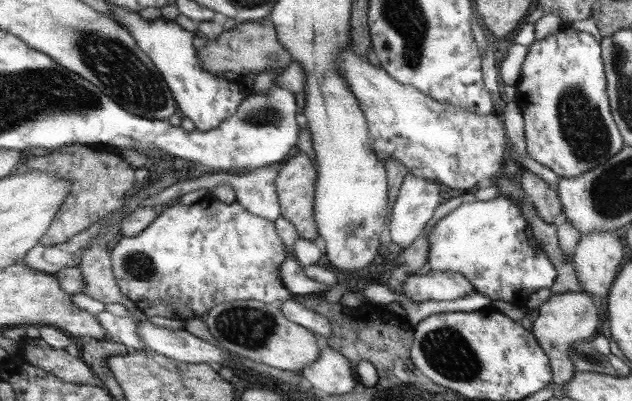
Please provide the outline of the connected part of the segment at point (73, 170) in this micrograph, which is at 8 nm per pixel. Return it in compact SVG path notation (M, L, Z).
M83 145L61 147L43 157L25 157L23 165L27 167L27 171L49 171L51 175L58 175L61 179L70 179L69 195L63 198L62 206L59 207L53 222L39 239L38 244L42 243L44 246L65 243L80 231L86 230L91 224L123 207L125 191L129 191L136 182L133 181L133 166L103 147L95 147L95 149L89 149Z

